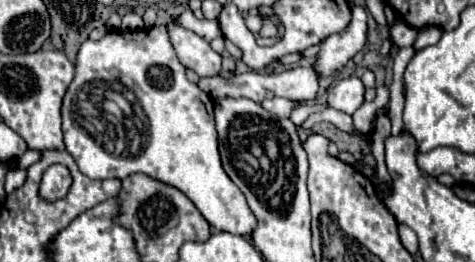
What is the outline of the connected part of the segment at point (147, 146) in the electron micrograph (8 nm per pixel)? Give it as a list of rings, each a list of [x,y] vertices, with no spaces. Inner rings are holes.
[[[152,26],[138,32],[122,32],[112,30],[102,40],[86,40],[78,54],[76,54],[76,74],[70,82],[64,98],[62,98],[62,134],[66,152],[74,158],[80,172],[88,178],[126,178],[134,172],[142,172],[152,176],[154,180],[162,180],[178,190],[182,190],[200,210],[200,214],[208,220],[210,226],[222,232],[238,234],[250,238],[256,228],[256,218],[250,212],[246,198],[242,196],[240,188],[228,178],[220,164],[218,156],[218,134],[214,126],[214,102],[208,94],[200,92],[200,88],[186,78],[186,68],[178,62],[174,48],[170,44],[168,28],[166,26]],[[90,80],[104,80],[104,82],[120,82],[130,88],[140,102],[146,118],[148,118],[148,136],[144,132],[138,136],[108,136],[108,130],[94,130],[94,112],[88,110],[88,98],[78,98],[78,90]]]

